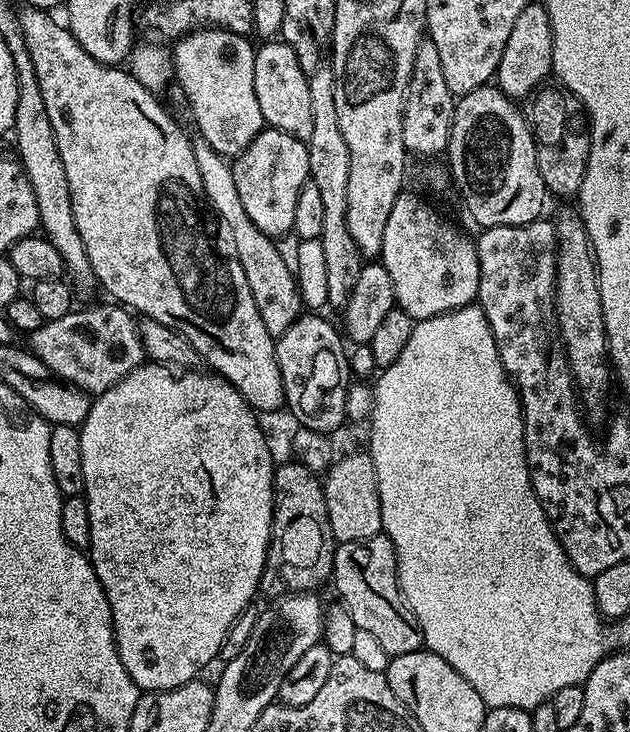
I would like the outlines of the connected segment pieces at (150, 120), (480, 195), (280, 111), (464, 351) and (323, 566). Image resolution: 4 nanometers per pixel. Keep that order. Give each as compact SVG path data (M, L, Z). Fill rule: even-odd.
M42 8L19 9L20 25L26 38L26 50L30 50L30 59L34 62L34 74L38 74L38 86L42 89L42 98L46 102L46 114L50 114L50 126L54 126L54 138L58 142L58 154L62 154L62 166L66 166L66 182L70 182L70 198L74 206L74 222L78 226L78 234L82 234L82 242L86 245L86 256L90 258L92 275L97 285L101 284L109 292L113 301L127 306L133 313L141 317L162 322L162 326L170 326L180 332L198 350L201 361L215 375L229 380L246 398L248 405L257 413L276 412L285 407L282 374L278 370L276 357L276 340L266 330L262 322L262 314L258 314L258 306L254 306L254 294L250 294L250 282L246 282L246 274L242 274L242 266L234 258L223 260L216 249L216 240L212 235L216 228L208 221L209 209L206 207L202 174L198 174L198 158L194 158L193 141L176 125L176 120L159 104L157 97L142 86L132 76L131 71L120 66L100 64L74 38L72 31L63 23L55 20L55 15Z
M485 86L470 90L470 94L459 97L452 119L452 133L448 139L446 153L450 165L450 175L458 185L464 208L472 215L472 220L481 229L494 226L522 226L532 220L541 219L546 189L542 174L538 174L536 143L532 129L523 111L519 112L517 101L495 86Z
M272 38L261 44L264 45L256 48L254 58L254 98L258 98L265 125L306 142L314 130L314 118L310 115L309 73L298 66L294 50L290 50L283 39Z
M471 303L464 308L454 309L452 312L440 313L436 317L415 321L412 333L410 334L410 340L403 347L402 354L398 355L397 360L392 365L383 369L375 377L374 399L370 417L371 424L372 433L368 436L368 445L366 445L366 448L374 462L374 470L378 474L378 498L382 506L382 532L383 535L390 538L390 542L396 551L396 577L400 579L400 593L404 595L404 602L408 605L408 610L414 614L414 618L422 630L422 634L424 635L424 648L427 651L438 654L438 658L450 662L450 666L454 666L454 670L458 670L458 674L462 674L462 678L466 678L466 682L470 682L470 686L474 686L474 690L478 690L478 698L482 698L482 702L488 708L527 708L531 710L540 704L549 703L555 693L562 690L563 687L583 685L584 681L588 679L588 675L594 670L594 666L598 666L598 662L600 661L596 657L596 640L588 640L588 630L586 630L584 622L580 620L580 616L588 616L588 590L585 590L583 587L576 588L576 580L578 581L577 573L572 570L564 572L565 565L563 563L561 563L562 565L548 564L549 533L546 531L543 523L540 523L541 525L532 524L534 497L532 494L532 486L528 479L528 459L526 458L526 450L524 449L524 418L520 414L520 399L516 393L516 388L513 386L511 380L509 380L506 370L502 366L500 355L498 354L498 346L494 342L494 334L490 330L490 322L481 308L475 303Z
M291 460L280 467L280 465L273 471L273 510L272 510L272 538L268 544L267 560L264 563L263 576L260 579L261 593L272 597L279 598L287 595L289 591L288 586L292 586L291 591L293 593L304 591L315 591L319 589L319 585L325 580L325 582L331 577L333 566L333 554L335 552L335 540L332 537L332 531L330 530L329 515L326 513L326 500L324 494L323 483L321 479L308 467L305 467L297 460Z

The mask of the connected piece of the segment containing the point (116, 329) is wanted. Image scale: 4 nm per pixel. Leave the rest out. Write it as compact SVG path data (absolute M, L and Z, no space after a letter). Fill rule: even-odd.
M107 303L96 304L93 308L77 307L62 318L44 321L42 326L38 326L38 330L27 333L26 336L27 347L50 369L52 375L57 376L60 380L65 380L67 384L81 388L92 398L101 396L106 390L110 390L110 386L114 386L119 380L126 378L146 360L144 347L140 341L137 317L119 303Z

